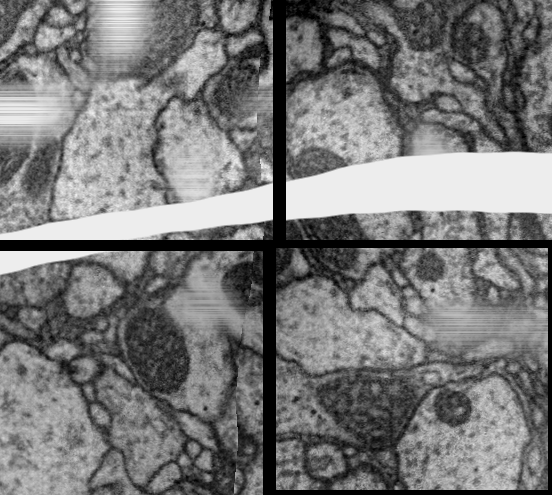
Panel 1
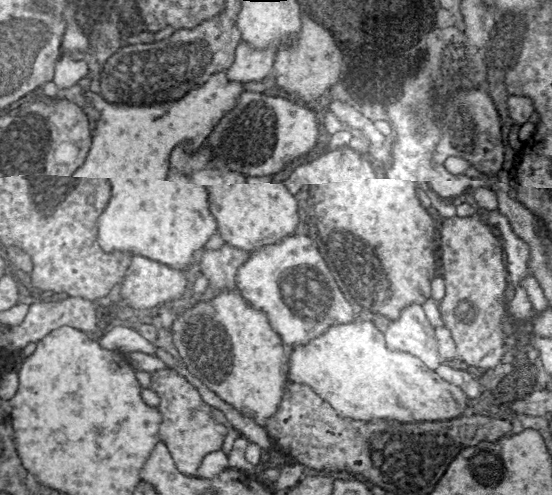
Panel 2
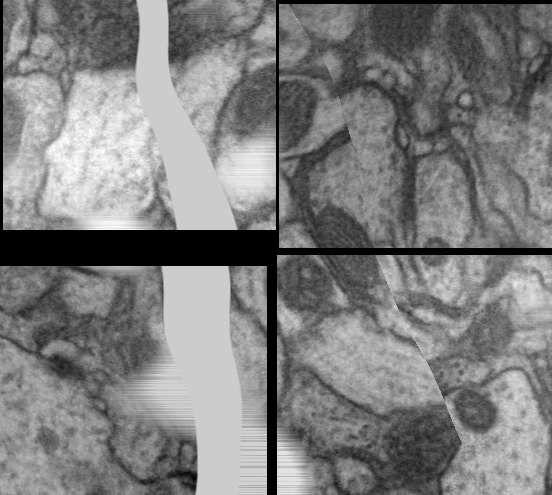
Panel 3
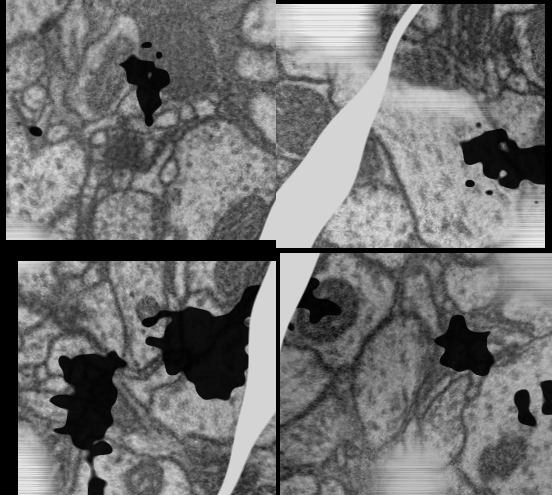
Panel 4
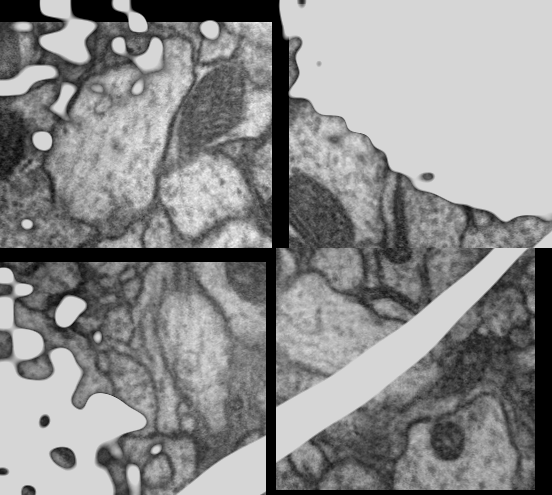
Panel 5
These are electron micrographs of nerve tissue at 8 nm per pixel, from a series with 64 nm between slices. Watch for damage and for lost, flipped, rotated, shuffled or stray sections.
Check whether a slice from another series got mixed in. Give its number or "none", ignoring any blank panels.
none

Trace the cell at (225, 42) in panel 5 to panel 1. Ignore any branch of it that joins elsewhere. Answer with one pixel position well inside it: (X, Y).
(237, 15)

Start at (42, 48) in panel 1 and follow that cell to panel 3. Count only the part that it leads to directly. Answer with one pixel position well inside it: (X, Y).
(42, 41)

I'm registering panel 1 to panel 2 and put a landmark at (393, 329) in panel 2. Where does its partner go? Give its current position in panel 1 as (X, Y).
(356, 285)

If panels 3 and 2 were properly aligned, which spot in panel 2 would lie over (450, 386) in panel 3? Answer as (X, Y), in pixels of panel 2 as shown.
(464, 445)

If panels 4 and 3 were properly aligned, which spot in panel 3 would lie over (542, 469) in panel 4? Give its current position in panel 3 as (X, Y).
(34, 488)

